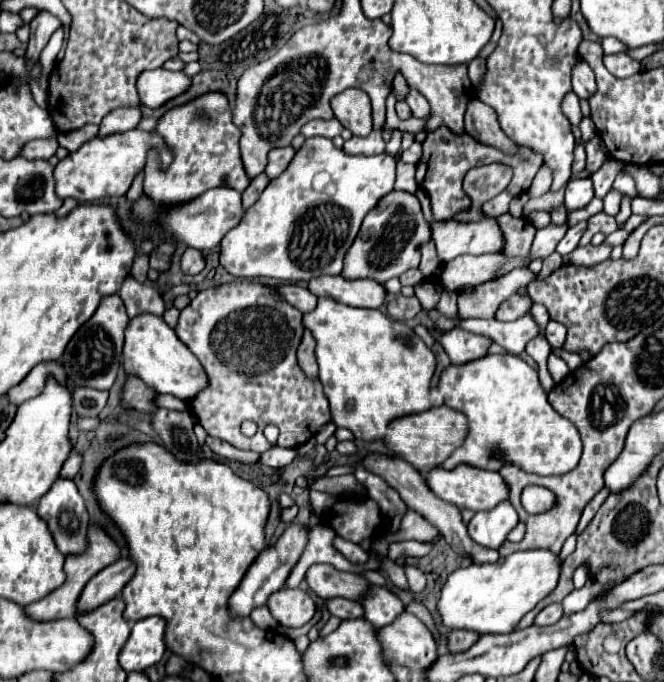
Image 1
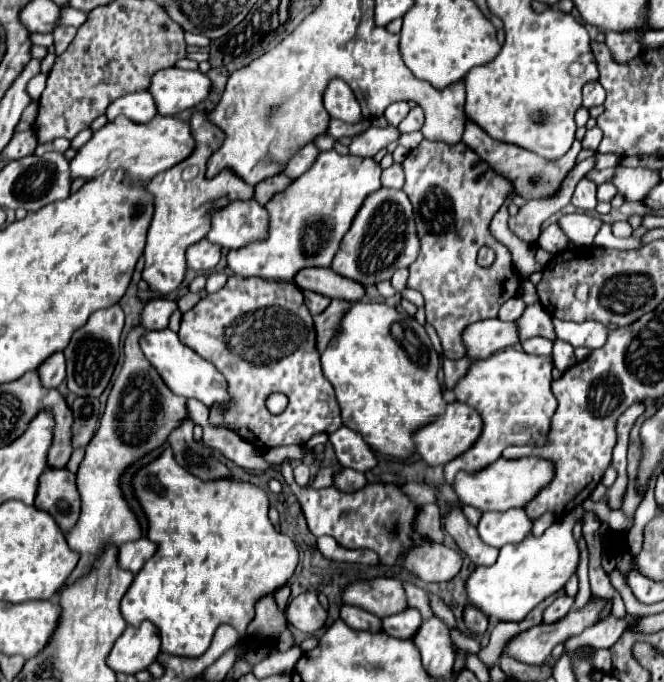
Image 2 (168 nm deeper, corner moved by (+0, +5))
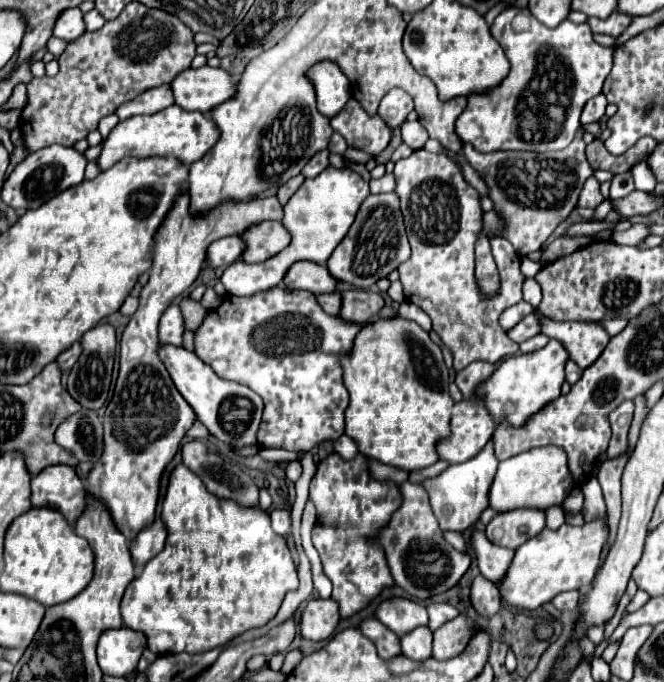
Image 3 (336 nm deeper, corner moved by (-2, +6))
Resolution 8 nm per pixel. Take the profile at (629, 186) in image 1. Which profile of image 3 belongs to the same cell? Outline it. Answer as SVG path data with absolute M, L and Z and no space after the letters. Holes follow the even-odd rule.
M581 132L565 150L549 154L515 150L479 154L473 146L463 146L461 152L489 184L489 196L495 200L497 212L507 218L507 230L501 232L501 236L507 238L521 256L527 256L543 246L559 222L563 222L577 206L579 192L585 180L593 174L593 168L585 158L585 142Z

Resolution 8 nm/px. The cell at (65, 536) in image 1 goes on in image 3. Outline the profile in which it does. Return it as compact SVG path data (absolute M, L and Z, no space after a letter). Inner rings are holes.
M47 466L31 480L31 502L33 506L51 506L59 510L73 526L85 510L83 480L71 466Z

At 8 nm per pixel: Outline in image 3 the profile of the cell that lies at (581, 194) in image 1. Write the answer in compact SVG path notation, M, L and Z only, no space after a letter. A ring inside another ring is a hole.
M591 176L585 182L583 190L581 190L581 196L579 196L579 204L577 206L579 208L597 208L601 202L603 202L603 196L599 192L599 182Z

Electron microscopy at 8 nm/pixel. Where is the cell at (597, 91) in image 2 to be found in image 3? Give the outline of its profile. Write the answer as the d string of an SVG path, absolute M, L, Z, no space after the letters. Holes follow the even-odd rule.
M603 94L591 98L591 102L585 104L583 108L583 114L581 114L581 122L587 124L587 122L597 122L603 114L605 114L605 108L607 108L607 100Z

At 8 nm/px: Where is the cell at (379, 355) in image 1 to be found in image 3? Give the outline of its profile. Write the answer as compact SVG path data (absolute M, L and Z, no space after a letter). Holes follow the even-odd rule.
M401 316L367 322L363 326L363 330L359 330L359 334L355 336L355 342L353 342L351 350L347 352L347 356L343 358L343 382L345 382L347 390L349 390L349 406L347 406L347 412L345 412L345 434L351 436L353 440L357 440L359 452L363 456L375 458L375 460L379 460L383 464L389 464L389 466L395 466L395 468L401 468L401 470L407 470L407 472L427 468L427 466L431 466L431 464L435 464L439 460L439 456L435 452L435 444L437 444L439 438L449 436L449 418L451 418L451 406L453 406L453 400L449 396L449 374L447 374L447 366L443 362L441 348L429 338L429 334L417 322L401 318Z

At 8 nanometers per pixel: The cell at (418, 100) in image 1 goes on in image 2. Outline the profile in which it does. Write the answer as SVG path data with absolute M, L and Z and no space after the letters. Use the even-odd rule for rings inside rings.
M413 107L409 111L409 115L399 123L401 133L413 133L413 131L419 131L421 127L423 127L423 111L421 111L421 107Z

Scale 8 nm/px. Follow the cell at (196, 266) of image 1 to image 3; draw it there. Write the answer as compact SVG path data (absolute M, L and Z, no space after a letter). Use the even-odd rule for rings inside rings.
M225 236L219 238L215 242L211 242L211 246L207 248L207 256L205 262L211 268L219 268L219 266L229 266L233 264L237 258L241 258L243 252L243 242L239 236Z

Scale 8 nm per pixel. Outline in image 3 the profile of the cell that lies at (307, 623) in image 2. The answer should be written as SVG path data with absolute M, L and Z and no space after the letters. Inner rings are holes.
M313 598L307 602L305 610L301 612L299 620L299 632L307 640L327 640L337 624L339 624L339 606L335 600L323 600L323 598Z

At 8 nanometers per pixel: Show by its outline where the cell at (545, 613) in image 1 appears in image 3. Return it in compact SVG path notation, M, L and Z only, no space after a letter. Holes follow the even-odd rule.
M571 590L571 592L563 592L563 594L555 596L551 600L551 604L557 610L569 610L569 612L573 612L577 608L577 600L579 600L579 592L577 590Z

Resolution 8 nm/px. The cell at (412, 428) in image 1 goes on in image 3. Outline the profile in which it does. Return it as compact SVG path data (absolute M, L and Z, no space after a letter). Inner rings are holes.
M461 400L451 410L451 434L437 442L437 454L449 464L461 464L481 452L495 432L495 422L481 402Z

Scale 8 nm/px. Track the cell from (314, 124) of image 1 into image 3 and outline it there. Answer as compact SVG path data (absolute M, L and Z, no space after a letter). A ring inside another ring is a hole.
M351 98L347 106L331 118L331 128L339 132L351 148L365 150L373 156L381 154L391 140L389 126L379 116L369 116L355 98Z

